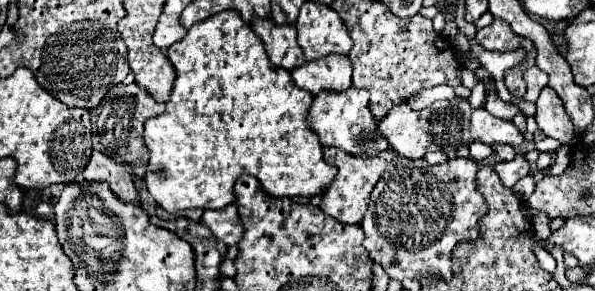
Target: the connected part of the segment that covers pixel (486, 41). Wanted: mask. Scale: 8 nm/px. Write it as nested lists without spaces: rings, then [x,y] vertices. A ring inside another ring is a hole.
[[[495,19],[489,27],[483,27],[477,31],[477,41],[483,49],[487,51],[517,51],[519,47],[523,47],[527,51],[527,59],[525,65],[533,65],[535,63],[535,49],[531,45],[531,41],[515,35],[509,27],[507,21],[503,19]]]

